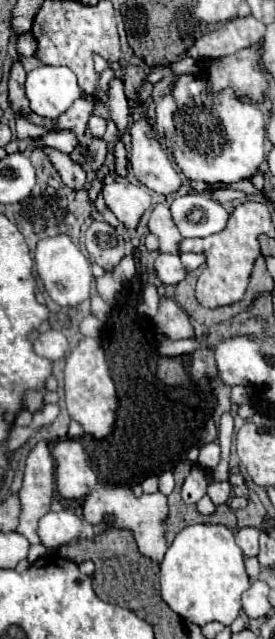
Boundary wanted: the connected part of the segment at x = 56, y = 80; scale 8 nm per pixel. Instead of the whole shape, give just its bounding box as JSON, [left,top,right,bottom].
[25,65,81,117]

